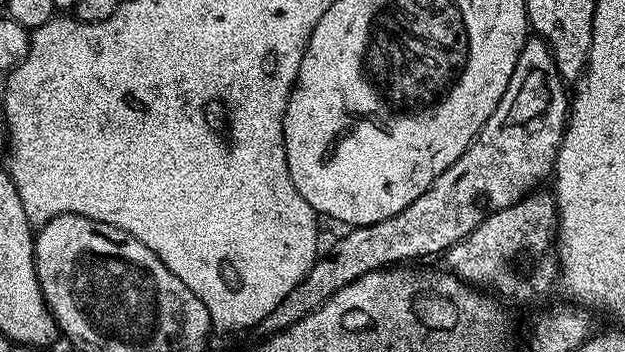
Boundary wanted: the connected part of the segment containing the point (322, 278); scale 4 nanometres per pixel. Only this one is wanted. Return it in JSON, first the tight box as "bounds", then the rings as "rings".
{"bounds":[261,36,569,336],"rings":[[[538,36],[528,37],[527,43],[521,48],[517,56],[517,68],[513,68],[513,76],[509,76],[509,88],[505,88],[505,96],[501,96],[501,104],[489,116],[489,120],[481,128],[471,147],[459,157],[409,208],[397,212],[397,216],[389,216],[389,220],[381,220],[377,224],[368,226],[356,226],[348,229],[344,238],[339,238],[331,246],[331,251],[324,253],[315,259],[313,268],[265,316],[261,324],[264,335],[270,336],[278,330],[287,330],[297,320],[301,320],[313,312],[317,307],[323,306],[329,296],[333,296],[335,290],[348,286],[353,280],[357,280],[362,274],[368,274],[370,270],[382,270],[392,264],[405,264],[409,258],[427,258],[430,254],[442,255],[450,246],[460,242],[477,224],[481,224],[493,212],[501,212],[501,208],[509,208],[517,204],[522,198],[536,189],[535,186],[543,177],[550,175],[555,168],[555,157],[559,151],[559,145],[563,139],[563,129],[567,127],[569,113],[569,90],[563,81],[563,77],[557,72],[557,64],[553,60],[551,50],[547,43]]]}

